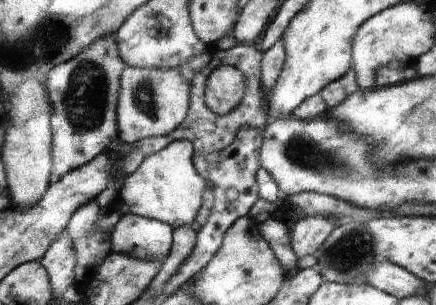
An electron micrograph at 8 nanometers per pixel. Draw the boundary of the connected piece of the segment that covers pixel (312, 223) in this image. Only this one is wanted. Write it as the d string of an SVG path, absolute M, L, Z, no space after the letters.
M307 216L295 224L294 229L290 232L290 244L292 244L296 257L304 258L321 249L338 223L334 216L330 218Z

